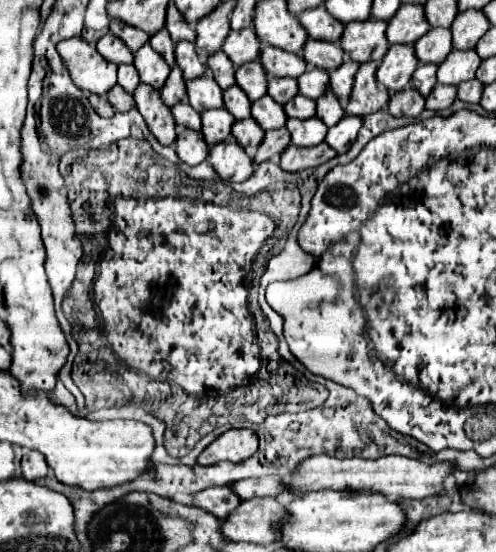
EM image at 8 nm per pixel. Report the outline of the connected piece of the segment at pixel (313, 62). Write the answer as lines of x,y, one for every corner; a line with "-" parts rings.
306,40
304,44
304,54
302,58
310,68
322,68
326,72
332,72
342,64
344,52
338,48
338,44
326,44
320,40

